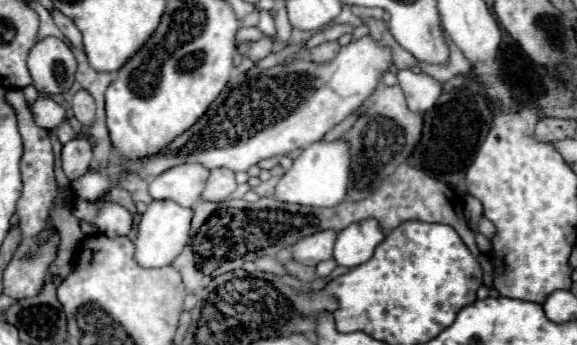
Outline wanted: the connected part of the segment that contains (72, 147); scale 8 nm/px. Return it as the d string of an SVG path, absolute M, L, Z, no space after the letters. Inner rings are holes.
M76 137L62 147L62 171L70 181L82 177L90 167L90 163L92 163L92 147L86 139Z

